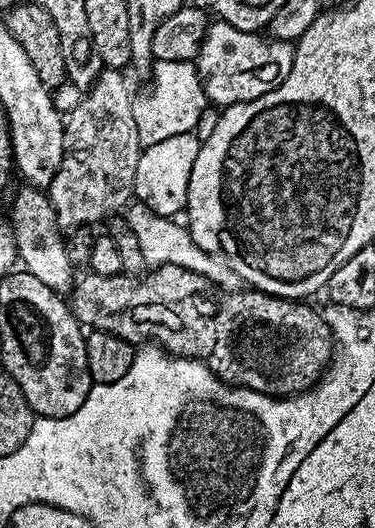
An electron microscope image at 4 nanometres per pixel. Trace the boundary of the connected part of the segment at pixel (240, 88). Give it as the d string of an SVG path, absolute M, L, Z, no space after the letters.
M214 20L206 27L206 37L198 49L198 79L202 82L207 99L215 107L251 102L288 80L288 72L292 72L294 63L294 48L294 42L263 36L253 30L232 28L232 24Z

